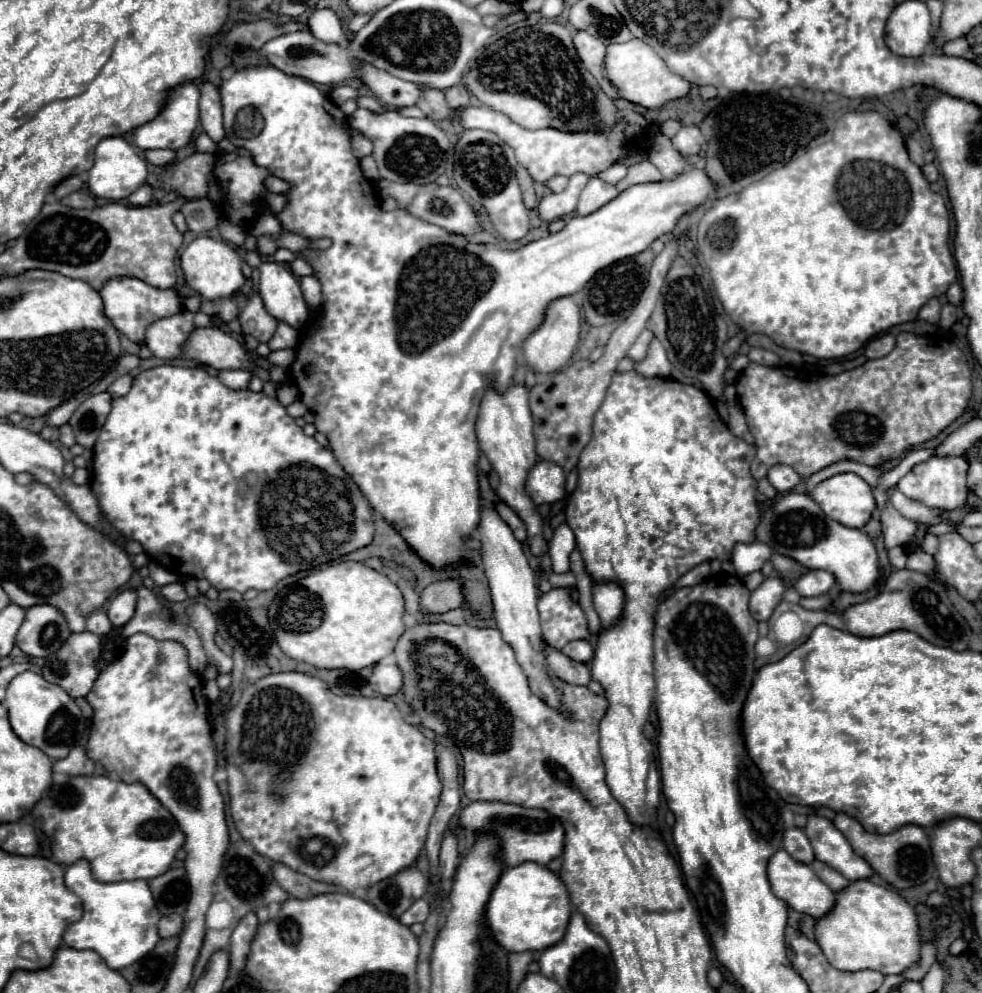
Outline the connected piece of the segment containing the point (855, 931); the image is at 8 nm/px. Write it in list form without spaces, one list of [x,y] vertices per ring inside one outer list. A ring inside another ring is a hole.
[[[870,879],[852,881],[842,895],[836,895],[834,907],[814,925],[814,941],[822,947],[828,963],[840,971],[874,969],[882,975],[898,975],[920,957],[914,909],[896,891]]]

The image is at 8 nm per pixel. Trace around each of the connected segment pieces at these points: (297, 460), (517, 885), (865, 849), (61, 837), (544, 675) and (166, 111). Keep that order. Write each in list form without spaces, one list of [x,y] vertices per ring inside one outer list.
[[[160,365],[142,371],[140,375],[134,377],[130,393],[112,401],[112,411],[94,443],[90,487],[98,499],[100,511],[116,531],[120,531],[128,539],[138,541],[144,547],[144,551],[160,565],[166,565],[168,571],[176,569],[178,575],[208,579],[210,585],[218,591],[234,589],[238,593],[246,593],[248,589],[256,591],[272,589],[278,581],[282,581],[288,575],[314,569],[318,565],[324,565],[368,545],[374,535],[370,503],[362,495],[354,479],[350,479],[350,475],[346,475],[346,471],[338,465],[332,451],[324,449],[316,439],[304,435],[302,427],[296,425],[296,421],[286,413],[286,407],[278,399],[270,399],[264,393],[254,393],[250,389],[246,391],[228,389],[220,379],[210,377],[202,367]]]
[[[526,861],[518,867],[508,867],[502,871],[486,903],[482,923],[492,931],[492,937],[510,953],[542,951],[562,939],[570,913],[570,895],[560,877],[548,867]]]
[[[836,813],[834,825],[842,835],[848,839],[848,843],[854,847],[854,851],[870,863],[870,867],[890,885],[896,889],[910,889],[916,885],[926,883],[934,875],[934,863],[932,863],[932,853],[930,853],[930,843],[928,835],[922,827],[918,825],[904,825],[902,829],[888,833],[888,835],[876,835],[868,833],[858,819],[846,813]]]
[[[80,775],[70,777],[62,785],[52,785],[32,807],[30,817],[38,823],[40,831],[52,839],[52,855],[56,863],[72,865],[78,859],[86,859],[94,871],[94,879],[102,883],[158,877],[168,871],[176,851],[184,843],[184,833],[180,831],[176,819],[144,785],[124,783],[120,779],[110,779],[108,775]]]
[[[482,505],[480,507],[480,523],[476,529],[476,537],[480,539],[480,557],[484,565],[484,575],[490,585],[492,593],[492,605],[498,629],[502,631],[504,641],[508,641],[518,657],[518,663],[530,677],[532,691],[544,699],[552,707],[560,707],[560,693],[552,685],[548,677],[548,665],[544,661],[542,649],[542,631],[538,623],[538,589],[536,589],[536,577],[534,571],[528,565],[528,559],[522,551],[522,545],[518,539],[514,539],[514,533],[510,531],[508,523],[498,515],[494,505]]]
[[[186,81],[182,85],[176,85],[166,91],[166,103],[160,109],[158,117],[136,127],[134,129],[134,143],[146,151],[146,149],[180,149],[190,139],[198,125],[198,87],[192,81]]]

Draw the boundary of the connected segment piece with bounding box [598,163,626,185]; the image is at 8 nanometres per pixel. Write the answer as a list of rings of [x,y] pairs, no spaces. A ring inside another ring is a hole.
[[[616,163],[616,165],[608,167],[606,171],[602,171],[598,177],[600,177],[602,181],[610,183],[610,185],[616,185],[624,175],[626,175],[626,173],[624,173],[624,165],[622,165],[622,163]]]

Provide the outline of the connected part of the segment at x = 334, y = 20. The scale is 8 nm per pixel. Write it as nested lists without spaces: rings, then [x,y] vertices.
[[[316,7],[308,17],[308,27],[324,43],[350,47],[350,35],[332,7]]]

